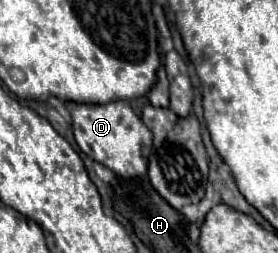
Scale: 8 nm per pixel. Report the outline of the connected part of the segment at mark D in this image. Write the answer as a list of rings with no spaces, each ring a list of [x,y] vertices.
[[[122,100],[108,102],[108,104],[72,104],[68,102],[66,108],[70,110],[72,120],[74,120],[76,144],[88,158],[110,168],[120,178],[146,176],[152,134],[126,102]]]

